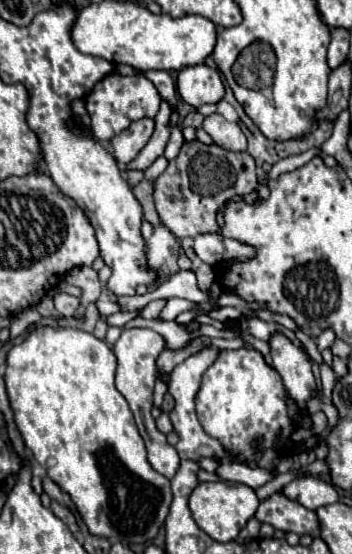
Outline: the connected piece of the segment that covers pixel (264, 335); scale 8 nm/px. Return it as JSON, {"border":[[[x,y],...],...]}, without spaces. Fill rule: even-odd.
{"border":[[[249,319],[249,329],[251,329],[251,333],[257,339],[269,341],[269,337],[273,337],[273,333],[281,333],[283,337],[289,337],[289,341],[293,341],[293,345],[303,347],[303,343],[297,339],[297,335],[293,331],[289,331],[287,327],[275,323],[275,321],[255,321],[255,319]]]}

